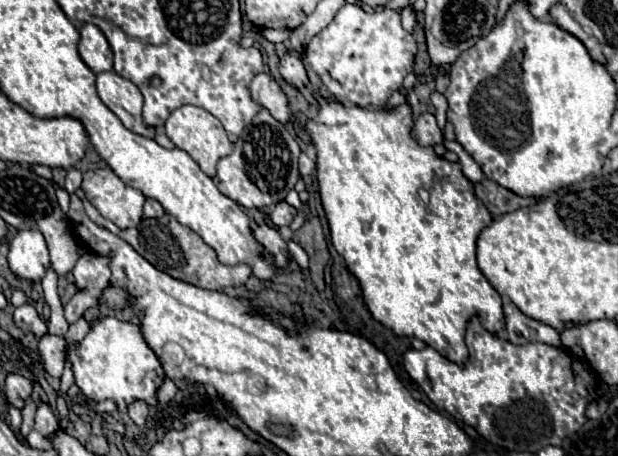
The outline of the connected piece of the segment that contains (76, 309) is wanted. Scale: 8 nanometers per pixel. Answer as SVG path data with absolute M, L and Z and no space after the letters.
M93 252L83 254L73 268L73 276L79 292L71 298L71 302L65 304L65 318L69 324L77 322L87 308L97 306L97 298L101 290L111 280L109 258Z

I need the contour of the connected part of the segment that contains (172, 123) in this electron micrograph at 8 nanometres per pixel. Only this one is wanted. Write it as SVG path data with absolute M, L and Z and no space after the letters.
M181 106L175 112L171 112L171 116L165 122L165 132L167 132L169 140L177 148L185 150L201 166L201 170L211 178L217 172L215 170L217 168L217 160L221 160L223 156L229 156L233 152L233 144L229 142L227 132L221 126L221 122L213 114L209 114L207 110L197 108L197 106Z

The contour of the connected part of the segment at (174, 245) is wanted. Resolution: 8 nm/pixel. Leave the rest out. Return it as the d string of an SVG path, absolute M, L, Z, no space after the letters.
M165 214L157 220L155 218L143 218L137 226L127 228L127 236L123 240L129 242L157 270L167 272L169 276L173 276L181 282L193 284L197 288L221 292L221 288L245 284L247 278L251 276L249 264L235 264L235 266L221 264L217 258L217 252L211 246L207 246L197 232L179 224L179 220L171 214Z

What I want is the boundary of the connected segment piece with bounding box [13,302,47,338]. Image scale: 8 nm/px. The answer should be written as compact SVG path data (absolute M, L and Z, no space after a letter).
M29 302L23 304L23 306L19 306L19 308L15 310L13 320L15 320L15 324L17 324L21 330L33 332L37 338L41 338L41 336L47 334L47 324L39 318L35 306L29 304Z

